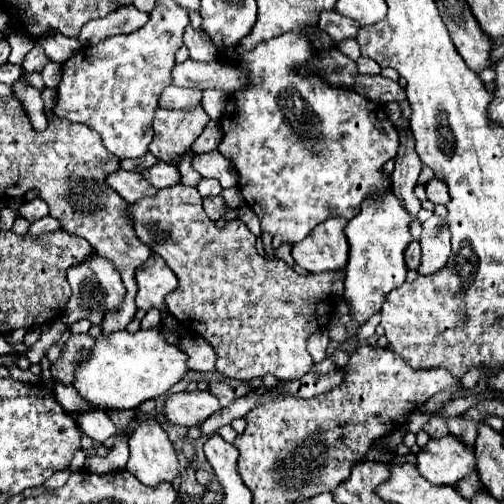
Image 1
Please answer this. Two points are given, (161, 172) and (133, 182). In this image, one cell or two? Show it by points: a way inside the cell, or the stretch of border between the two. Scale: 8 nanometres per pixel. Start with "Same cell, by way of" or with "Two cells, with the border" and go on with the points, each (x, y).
Two cells, with the border (140, 172), (140, 175), (142, 175), (142, 177), (145, 177), (146, 181), (148, 181), (148, 183), (151, 183), (158, 190)

